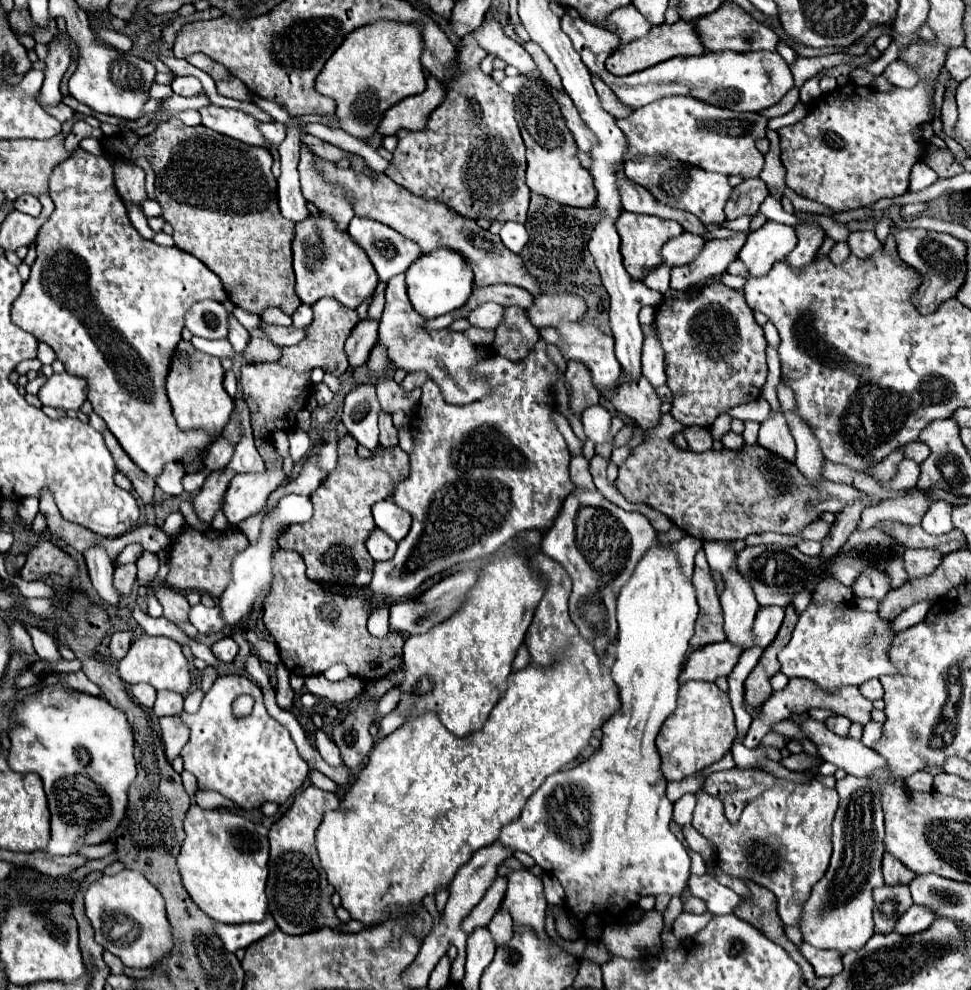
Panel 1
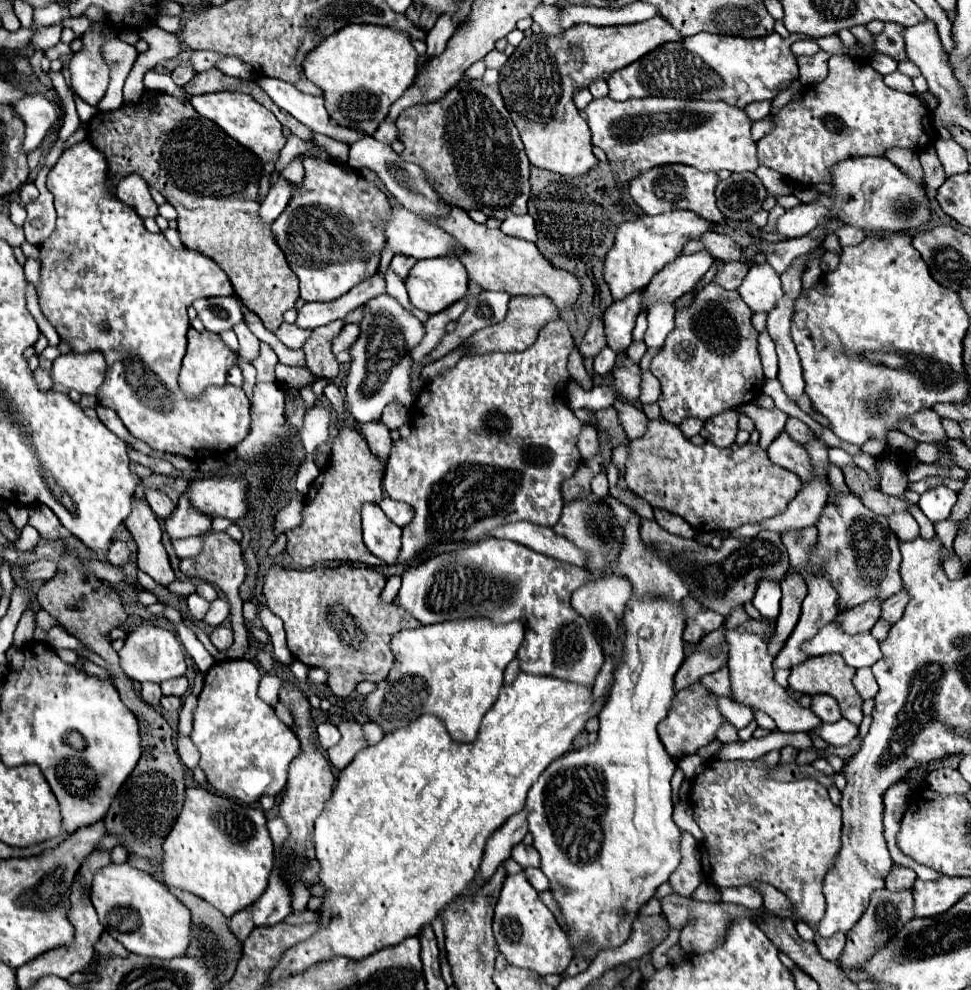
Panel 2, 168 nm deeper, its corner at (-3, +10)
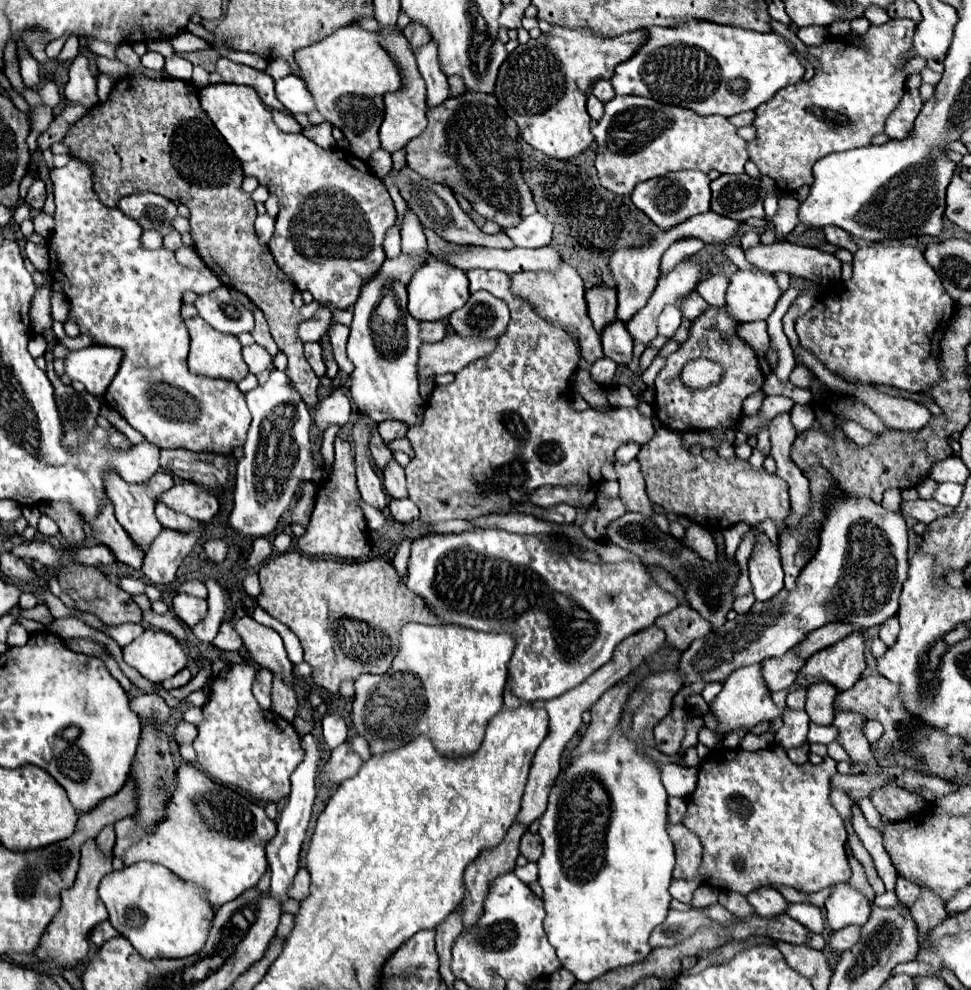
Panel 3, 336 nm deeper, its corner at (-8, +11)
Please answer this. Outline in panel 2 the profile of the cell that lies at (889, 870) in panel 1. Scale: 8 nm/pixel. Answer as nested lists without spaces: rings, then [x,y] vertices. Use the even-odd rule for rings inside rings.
[[[892,865],[892,871],[886,877],[886,887],[890,891],[912,889],[914,881],[916,881],[916,873],[912,869],[906,869],[906,867],[900,867],[900,865]]]

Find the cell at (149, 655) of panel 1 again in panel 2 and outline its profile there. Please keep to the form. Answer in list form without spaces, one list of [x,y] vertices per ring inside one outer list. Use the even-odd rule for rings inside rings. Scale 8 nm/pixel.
[[[142,625],[136,631],[132,631],[126,637],[124,647],[118,651],[120,655],[120,667],[124,673],[134,679],[134,681],[152,681],[152,683],[162,683],[172,677],[182,677],[186,673],[186,661],[184,661],[184,649],[180,639],[176,637],[174,631],[162,629],[156,625]]]

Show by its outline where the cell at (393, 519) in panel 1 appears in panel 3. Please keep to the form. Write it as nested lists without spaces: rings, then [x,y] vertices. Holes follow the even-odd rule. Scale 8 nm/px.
[[[403,498],[403,500],[391,500],[389,502],[389,512],[391,516],[401,522],[401,524],[407,524],[415,518],[419,518],[419,508],[417,504],[413,504],[409,498]]]

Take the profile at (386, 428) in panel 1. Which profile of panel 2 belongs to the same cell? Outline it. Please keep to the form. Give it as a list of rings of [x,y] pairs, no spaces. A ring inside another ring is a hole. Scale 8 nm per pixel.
[[[368,423],[366,427],[360,427],[372,455],[380,457],[380,461],[386,463],[388,455],[390,455],[390,449],[392,449],[392,439],[390,439],[390,431],[384,423]]]

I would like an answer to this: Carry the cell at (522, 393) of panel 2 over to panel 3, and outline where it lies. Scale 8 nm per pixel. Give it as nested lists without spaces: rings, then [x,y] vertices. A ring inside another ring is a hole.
[[[469,270],[467,278],[471,282],[471,292],[477,290],[487,290],[497,298],[503,298],[509,304],[511,310],[511,322],[507,326],[507,332],[501,336],[501,348],[497,348],[497,352],[493,352],[493,356],[485,358],[485,360],[477,360],[469,366],[465,366],[461,372],[455,374],[455,380],[447,386],[435,386],[431,398],[427,400],[427,408],[425,408],[425,416],[423,422],[417,424],[415,428],[409,428],[407,438],[411,440],[411,446],[415,450],[415,458],[409,462],[409,466],[405,468],[407,474],[407,490],[409,490],[409,500],[413,500],[419,510],[421,516],[419,520],[425,524],[435,524],[435,522],[445,522],[445,520],[475,520],[479,516],[487,516],[487,514],[495,514],[501,512],[501,506],[519,506],[519,504],[529,504],[529,496],[525,496],[525,492],[533,492],[543,484],[555,484],[555,486],[565,486],[565,484],[589,484],[589,482],[597,482],[601,478],[601,464],[603,462],[613,462],[615,458],[615,450],[623,444],[623,442],[637,442],[637,444],[645,444],[649,438],[653,438],[655,428],[649,416],[643,416],[637,408],[611,408],[609,412],[597,412],[597,410],[583,410],[577,412],[571,408],[569,402],[569,380],[573,376],[573,372],[577,370],[579,364],[579,346],[575,342],[575,338],[565,332],[559,326],[553,326],[551,322],[539,318],[533,308],[529,308],[527,300],[521,300],[519,296],[513,296],[509,292],[509,276],[501,270]]]

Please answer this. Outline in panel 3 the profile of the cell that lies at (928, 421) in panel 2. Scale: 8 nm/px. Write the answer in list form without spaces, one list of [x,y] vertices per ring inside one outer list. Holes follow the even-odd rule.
[[[855,382],[855,386],[857,388],[853,394],[863,404],[867,404],[877,416],[881,416],[881,420],[885,420],[885,424],[889,424],[889,428],[917,432],[923,426],[927,426],[927,422],[933,418],[933,414],[919,402],[881,394],[873,386],[857,384],[857,382]]]

